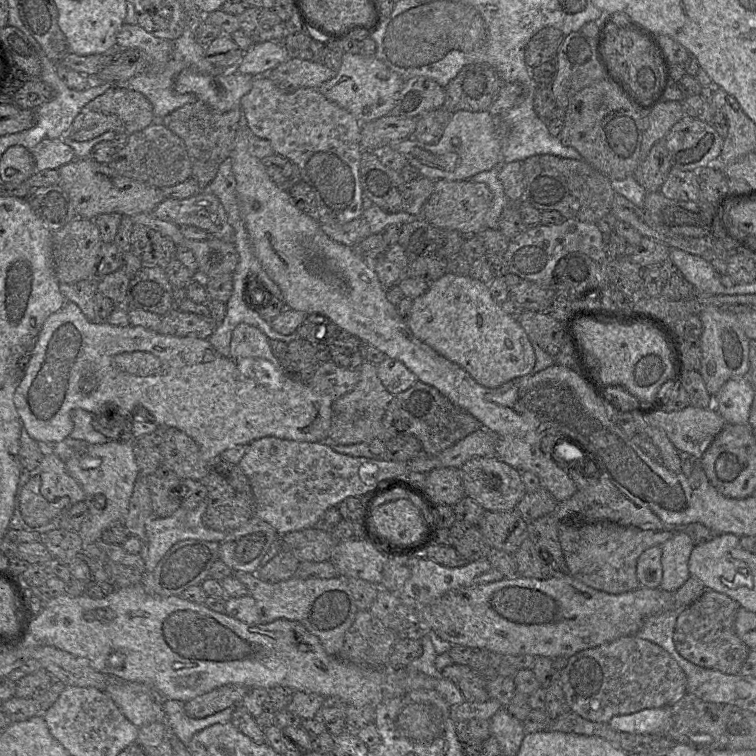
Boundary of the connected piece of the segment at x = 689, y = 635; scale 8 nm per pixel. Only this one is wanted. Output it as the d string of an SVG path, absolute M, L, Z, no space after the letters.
M706 590L681 610L675 624L673 641L677 652L689 662L727 675L740 673L751 651L737 636L734 622L740 605L725 594Z

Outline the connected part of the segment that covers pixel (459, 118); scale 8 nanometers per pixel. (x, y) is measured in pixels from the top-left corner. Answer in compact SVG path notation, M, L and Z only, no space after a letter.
M461 110L453 113L442 137L436 144L425 144L412 137L390 143L387 148L392 148L402 154L409 164L419 170L422 177L432 181L466 181L478 173L501 165L503 162L501 141L495 129L495 117L489 111L470 112Z

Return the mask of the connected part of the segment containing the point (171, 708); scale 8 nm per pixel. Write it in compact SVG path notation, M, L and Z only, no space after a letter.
M164 700L163 711L166 725L187 747L192 737L199 731L213 724L231 722L235 707L228 707L205 718L191 718L184 709L184 703L177 700Z

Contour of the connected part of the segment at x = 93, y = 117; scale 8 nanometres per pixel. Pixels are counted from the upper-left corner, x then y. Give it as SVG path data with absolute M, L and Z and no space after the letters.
M110 87L105 93L86 104L74 119L65 137L77 142L94 139L106 132L130 135L155 121L153 108L141 93L123 87Z

